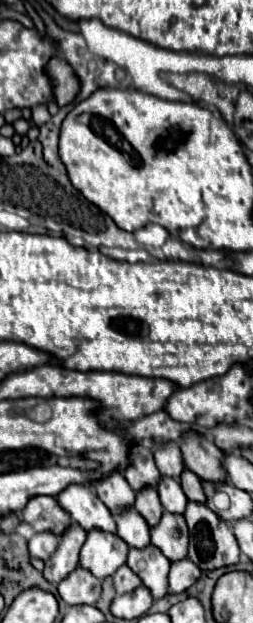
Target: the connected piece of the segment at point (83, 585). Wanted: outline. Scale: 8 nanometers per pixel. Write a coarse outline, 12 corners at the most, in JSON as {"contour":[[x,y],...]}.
{"contour":[[77,567],[59,585],[67,605],[95,605],[101,579]]}

